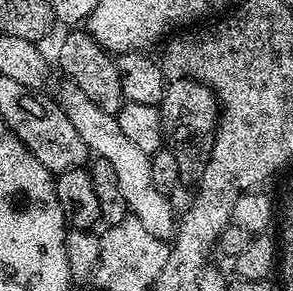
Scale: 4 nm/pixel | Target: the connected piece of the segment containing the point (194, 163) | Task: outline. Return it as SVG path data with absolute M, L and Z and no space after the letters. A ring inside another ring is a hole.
M172 79L166 84L158 108L163 142L177 161L180 184L198 184L213 153L215 130L219 128L219 98L204 83L192 79Z

